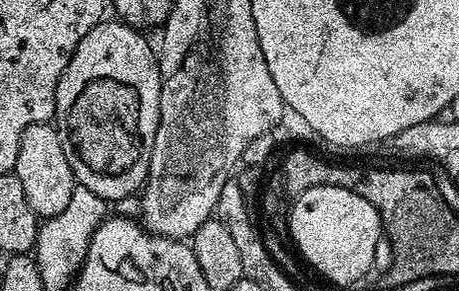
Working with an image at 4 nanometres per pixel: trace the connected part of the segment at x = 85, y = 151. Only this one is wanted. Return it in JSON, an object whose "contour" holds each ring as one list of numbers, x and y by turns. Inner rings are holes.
{"contour":[[117,18,103,19,84,38,72,54,56,90,54,120,72,166,75,181,92,194,107,198,134,196,146,183,150,174,152,142,156,142,156,130,160,118,160,90,162,75,158,69,158,56,150,49,148,41,139,29,131,28]]}

